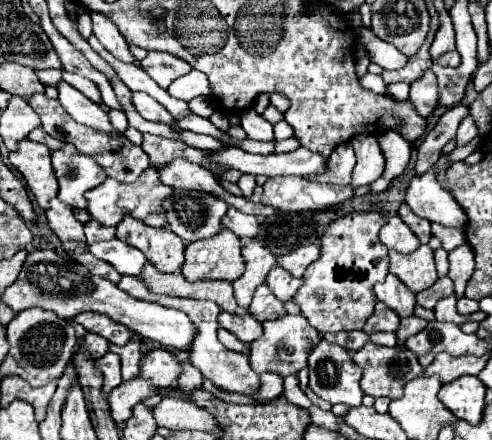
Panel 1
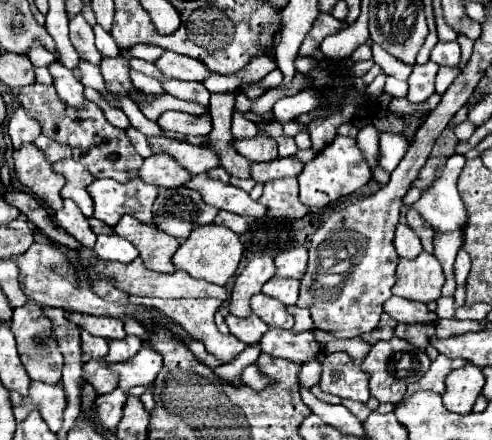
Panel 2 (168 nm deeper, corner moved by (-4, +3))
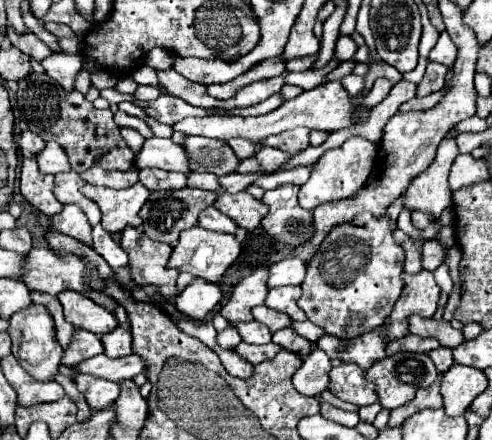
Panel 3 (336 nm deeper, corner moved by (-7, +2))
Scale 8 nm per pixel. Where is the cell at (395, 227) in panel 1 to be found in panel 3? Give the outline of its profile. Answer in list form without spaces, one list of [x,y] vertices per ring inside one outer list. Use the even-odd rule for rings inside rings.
[[[395,229],[395,239],[405,249],[405,271],[417,273],[419,269],[423,269],[421,267],[421,251],[417,249],[417,243],[409,235],[405,235],[401,229]]]

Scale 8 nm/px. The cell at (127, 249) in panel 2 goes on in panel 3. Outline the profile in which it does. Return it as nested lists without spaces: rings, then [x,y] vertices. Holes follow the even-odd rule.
[[[101,225],[93,227],[93,249],[109,263],[111,269],[117,269],[129,263],[129,255],[123,251],[119,243],[113,241],[113,237]]]

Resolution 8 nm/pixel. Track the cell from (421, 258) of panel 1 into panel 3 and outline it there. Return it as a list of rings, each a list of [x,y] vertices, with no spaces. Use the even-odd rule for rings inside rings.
[[[427,269],[419,273],[403,273],[401,277],[405,287],[393,307],[393,313],[389,315],[387,325],[391,325],[391,337],[387,337],[387,341],[409,333],[407,317],[411,313],[419,313],[421,317],[433,317],[441,295],[441,287],[435,283],[433,273]]]

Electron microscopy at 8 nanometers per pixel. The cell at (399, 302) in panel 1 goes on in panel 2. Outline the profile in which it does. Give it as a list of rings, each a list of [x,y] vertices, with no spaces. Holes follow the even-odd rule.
[[[392,296],[384,304],[384,312],[390,314],[396,322],[402,324],[436,324],[438,316],[426,308],[426,304],[412,302],[412,300],[402,300],[398,296]]]

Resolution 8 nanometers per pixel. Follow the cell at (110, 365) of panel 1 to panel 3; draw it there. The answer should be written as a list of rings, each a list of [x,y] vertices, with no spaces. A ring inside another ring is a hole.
[[[79,373],[75,383],[77,383],[77,389],[85,395],[91,409],[101,409],[103,405],[111,405],[119,397],[119,385],[117,383],[95,377],[95,375]]]

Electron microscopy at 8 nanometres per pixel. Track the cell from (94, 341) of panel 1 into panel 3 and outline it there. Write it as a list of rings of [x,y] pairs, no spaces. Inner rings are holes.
[[[77,329],[71,349],[65,351],[65,355],[63,355],[63,363],[69,367],[77,367],[81,361],[95,357],[99,353],[103,353],[103,343],[101,343],[99,335],[95,335],[91,331]]]

